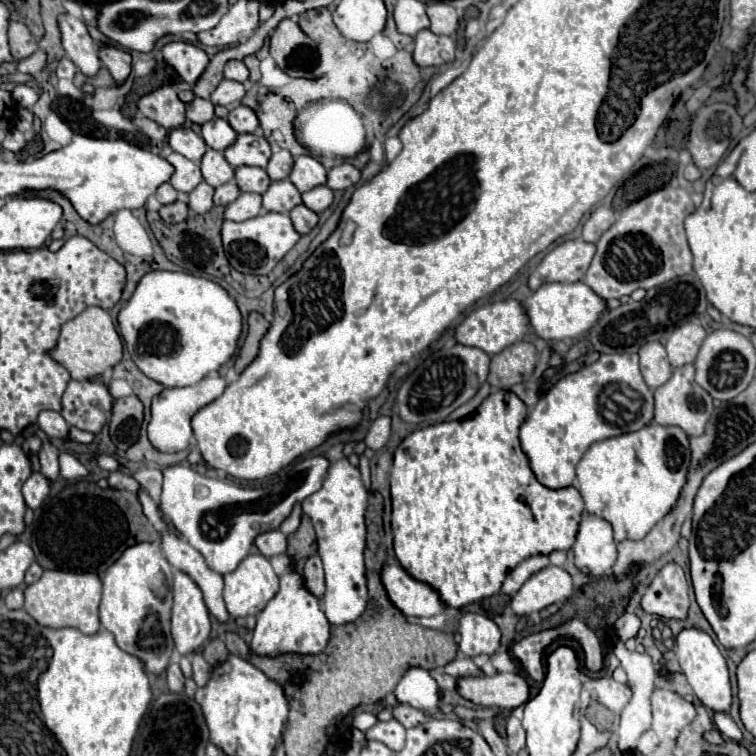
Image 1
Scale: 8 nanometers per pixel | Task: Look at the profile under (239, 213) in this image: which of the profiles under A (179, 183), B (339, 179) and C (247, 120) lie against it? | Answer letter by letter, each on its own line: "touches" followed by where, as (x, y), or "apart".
A: apart
B: apart
C: apart

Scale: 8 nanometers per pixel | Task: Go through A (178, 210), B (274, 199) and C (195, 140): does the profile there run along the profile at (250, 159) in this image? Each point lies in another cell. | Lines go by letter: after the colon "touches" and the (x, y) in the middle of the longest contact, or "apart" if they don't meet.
A: apart
B: apart
C: apart

